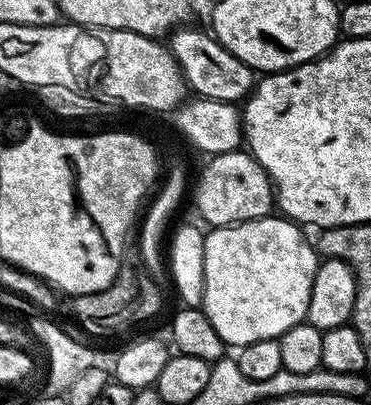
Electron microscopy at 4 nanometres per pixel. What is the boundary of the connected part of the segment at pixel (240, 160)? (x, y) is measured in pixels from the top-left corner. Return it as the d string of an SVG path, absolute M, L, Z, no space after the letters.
M237 148L232 151L226 151L224 154L209 157L207 161L206 166L200 172L195 190L194 187L192 190L192 196L194 192L194 204L196 206L196 210L200 214L201 218L207 223L205 225L208 225L209 227L230 227L233 224L242 224L244 221L258 220L261 217L271 215L271 212L276 204L274 199L273 185L268 180L265 170L259 166L259 163L256 162L253 156L250 155L249 151Z

